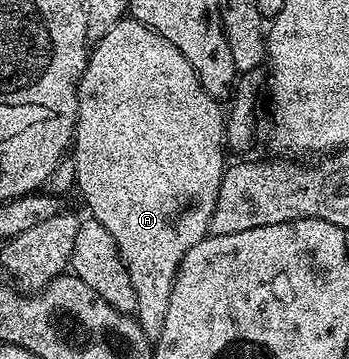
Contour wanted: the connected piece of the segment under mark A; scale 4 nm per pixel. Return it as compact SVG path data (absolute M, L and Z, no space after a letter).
M124 16L119 19L109 32L105 32L99 42L90 47L87 56L87 67L83 69L83 75L79 77L77 87L77 105L75 108L75 132L73 135L73 151L75 150L75 182L79 185L79 194L83 197L83 202L88 206L90 217L99 221L113 236L113 240L119 249L119 258L125 264L129 272L129 281L133 283L133 296L135 297L134 317L140 324L143 334L147 339L154 343L160 338L161 326L164 324L165 308L171 295L171 283L175 280L175 272L179 268L179 261L183 259L183 254L201 241L208 237L207 225L213 214L213 208L219 198L219 188L223 179L225 161L223 162L223 150L225 151L225 110L219 106L220 103L197 80L197 72L193 72L193 64L165 40L151 27L141 24L136 18Z

